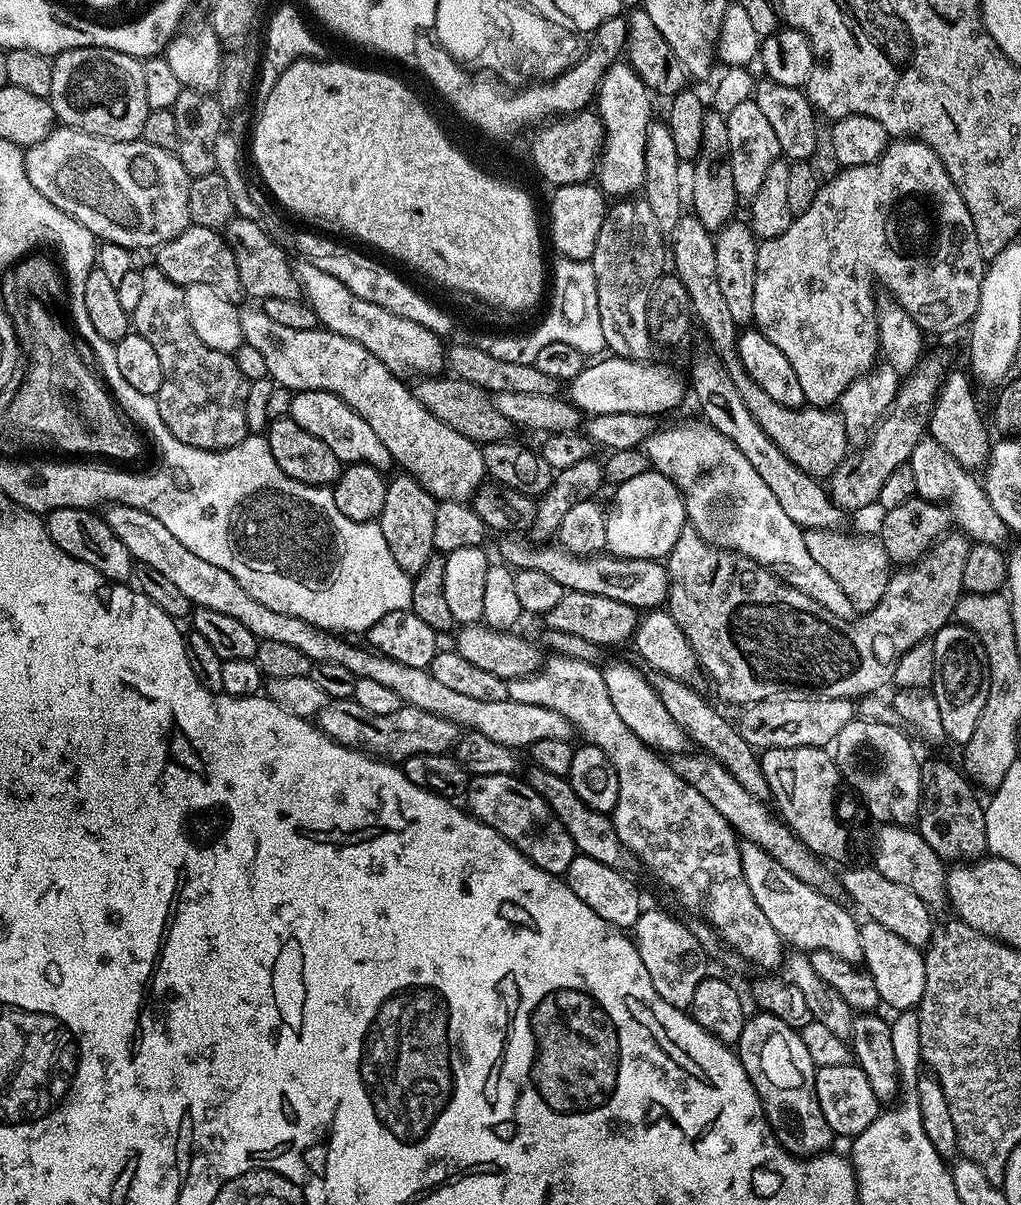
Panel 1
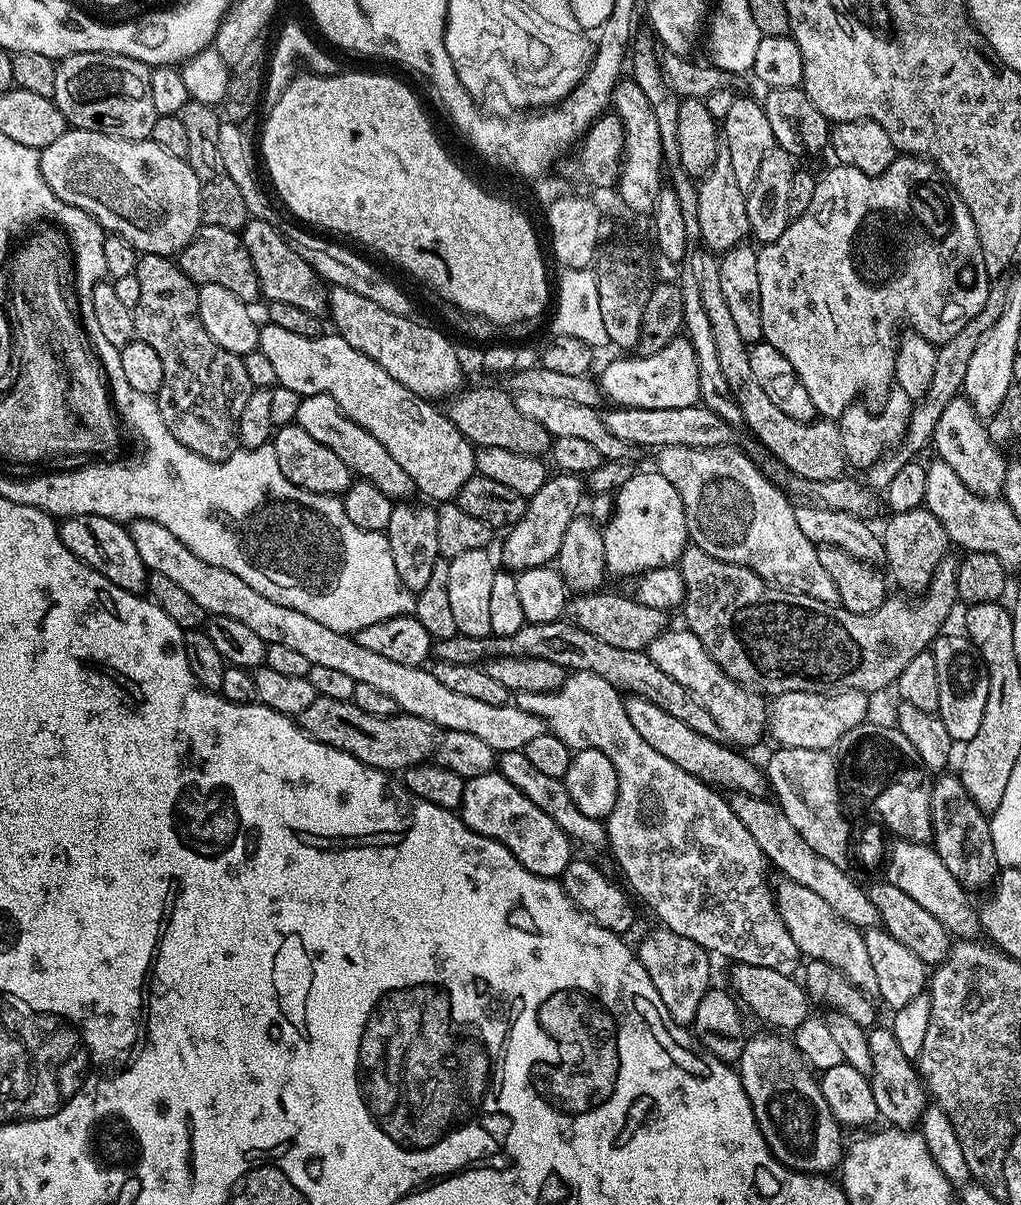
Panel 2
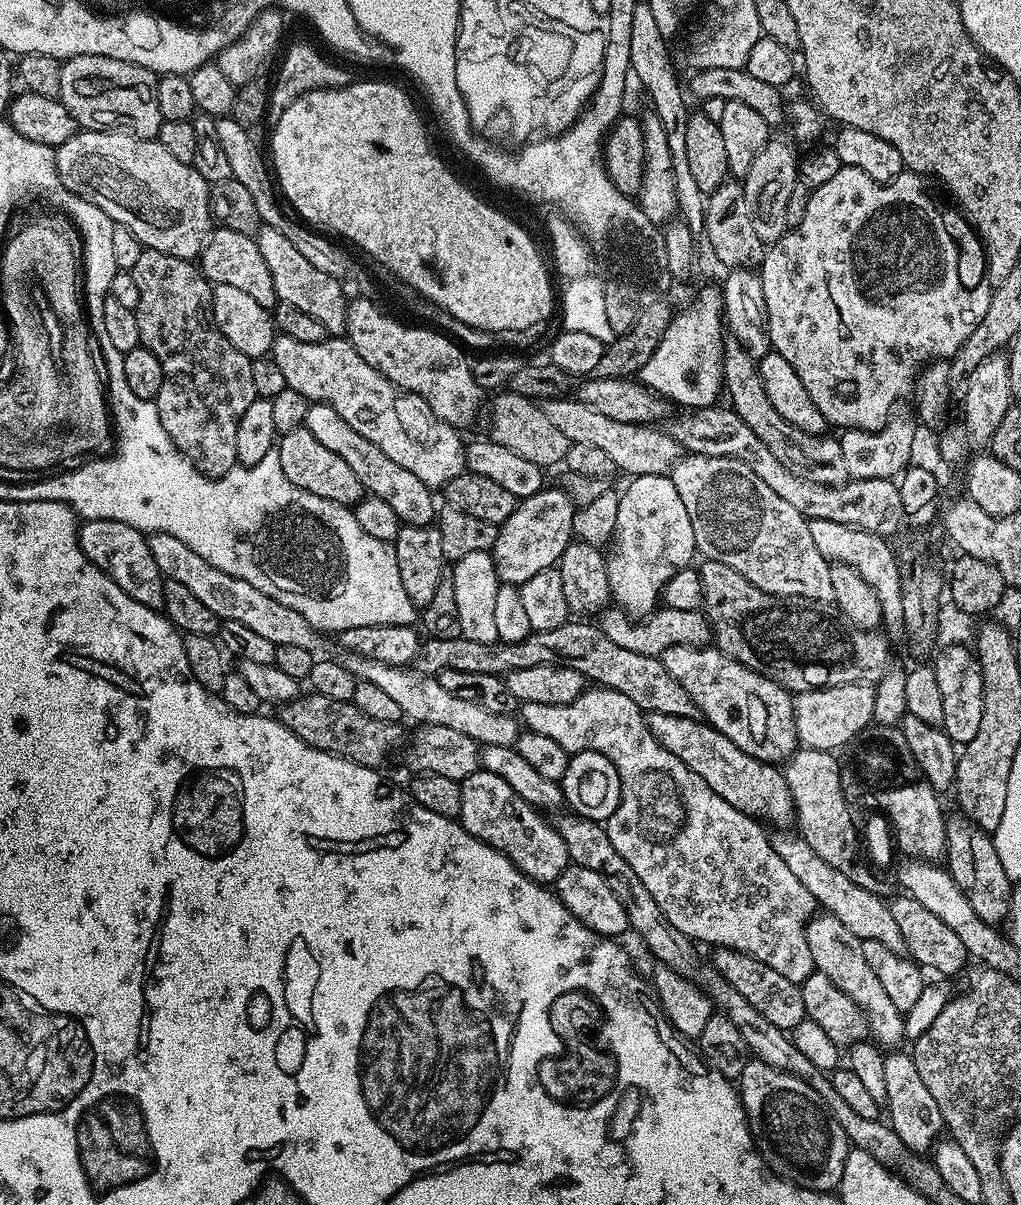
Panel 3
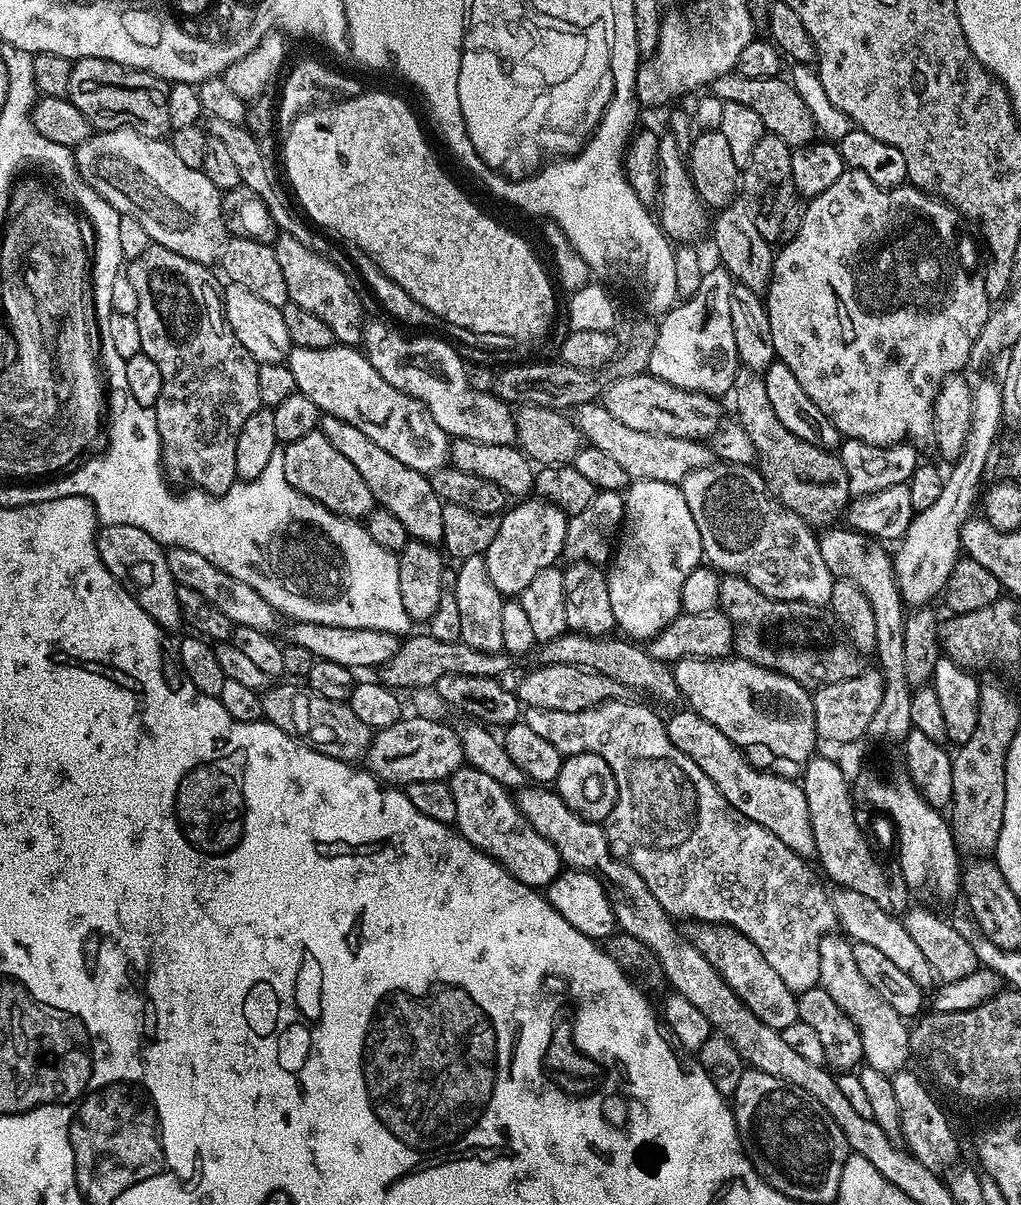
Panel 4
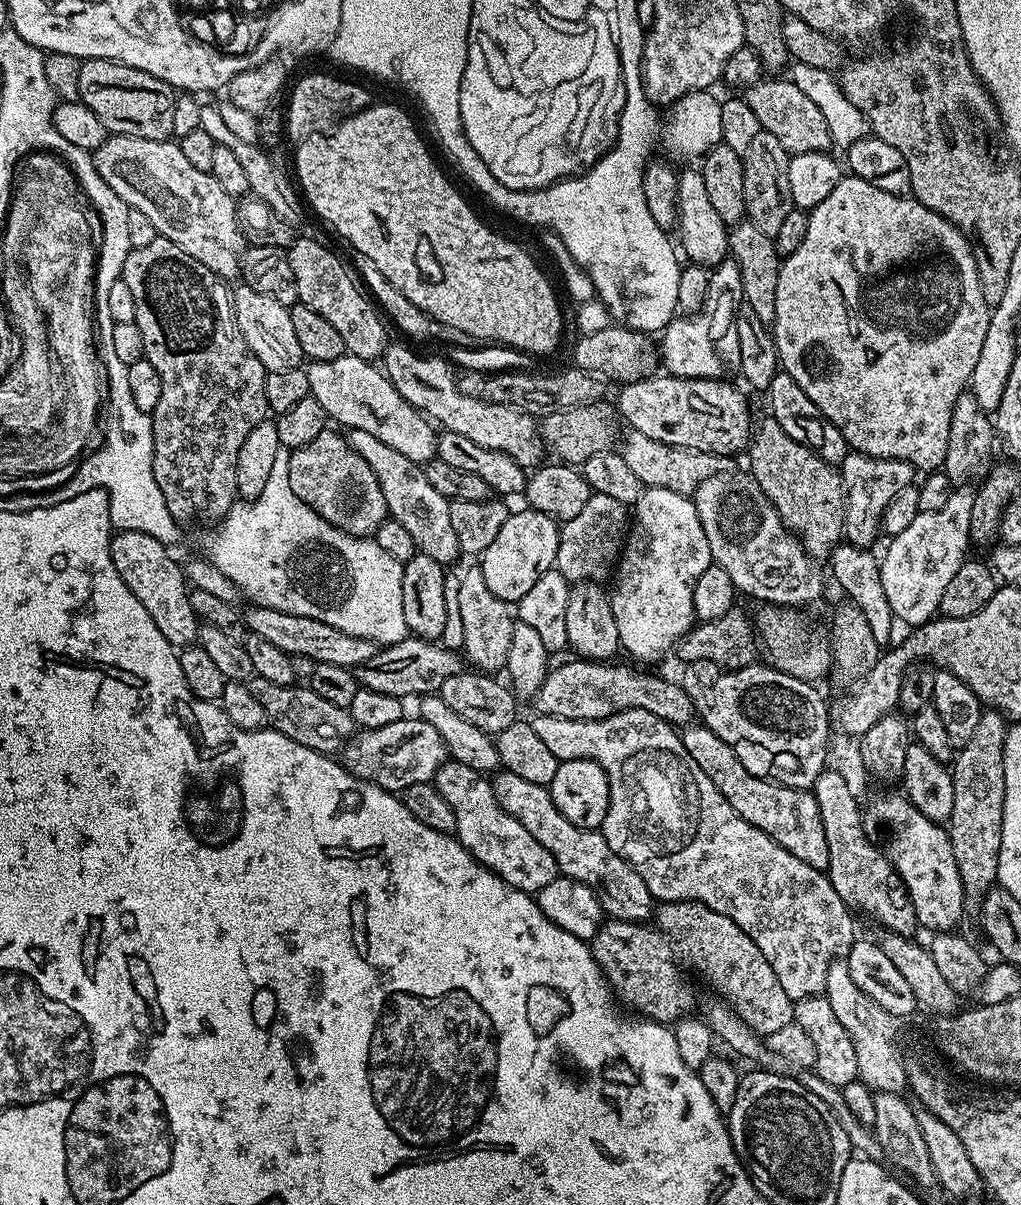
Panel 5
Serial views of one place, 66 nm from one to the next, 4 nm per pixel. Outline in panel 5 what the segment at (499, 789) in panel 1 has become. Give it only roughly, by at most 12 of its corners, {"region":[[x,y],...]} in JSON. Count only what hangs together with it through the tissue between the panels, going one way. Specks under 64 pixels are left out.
{"region":[[449,758],[434,783],[456,839],[529,894],[554,882],[550,850],[498,806],[485,773]]}

